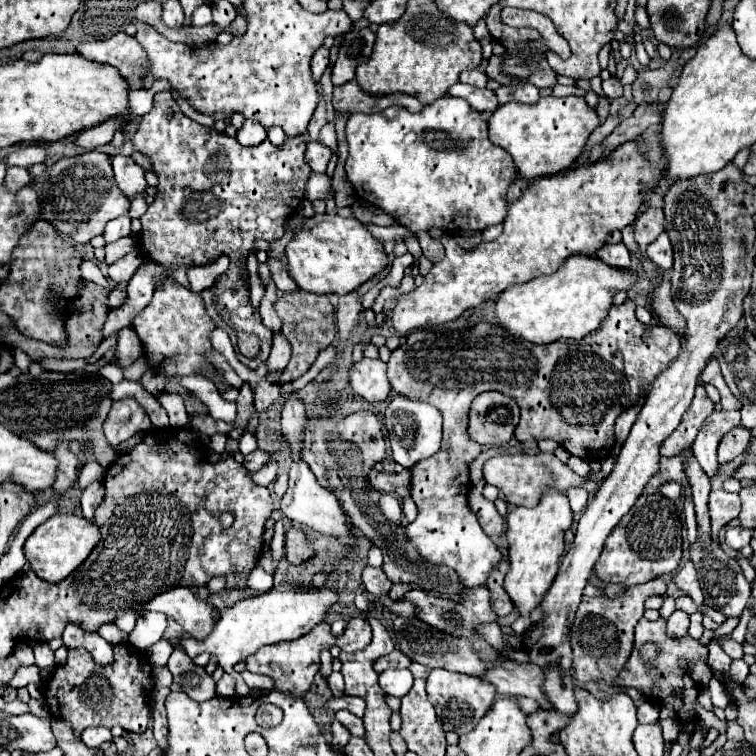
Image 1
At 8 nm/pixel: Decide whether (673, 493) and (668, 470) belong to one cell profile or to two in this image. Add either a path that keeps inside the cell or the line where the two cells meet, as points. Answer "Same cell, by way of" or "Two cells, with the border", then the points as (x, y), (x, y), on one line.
Two cells, with the border (659, 493), (661, 486), (666, 482), (678, 482)

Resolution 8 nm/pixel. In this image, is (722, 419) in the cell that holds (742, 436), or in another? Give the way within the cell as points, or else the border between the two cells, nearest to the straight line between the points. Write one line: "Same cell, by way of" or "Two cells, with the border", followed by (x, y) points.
Two cells, with the border (720, 464), (718, 461), (718, 447), (721, 443), (721, 438), (740, 425)

